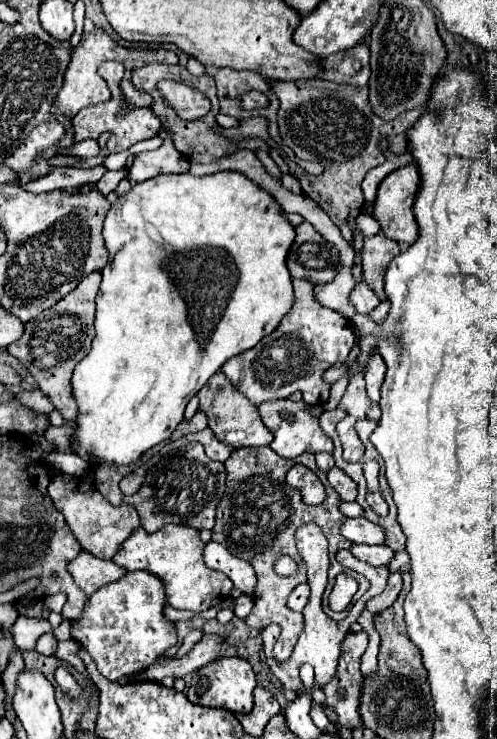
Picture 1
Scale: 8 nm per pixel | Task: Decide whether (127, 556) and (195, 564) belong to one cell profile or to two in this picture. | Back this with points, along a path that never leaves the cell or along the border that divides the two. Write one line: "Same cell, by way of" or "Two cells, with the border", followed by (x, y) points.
Same cell, by way of (148, 552), (161, 564), (193, 572)

